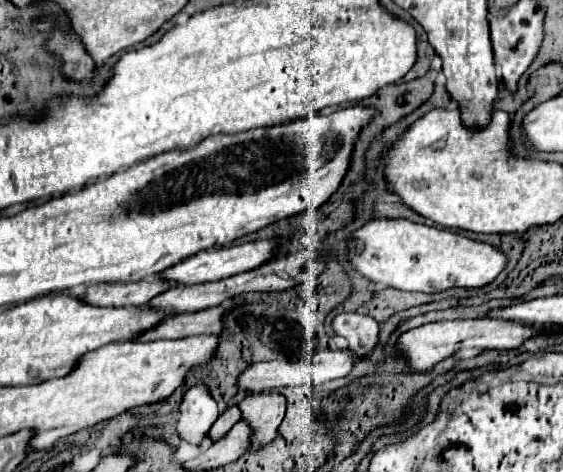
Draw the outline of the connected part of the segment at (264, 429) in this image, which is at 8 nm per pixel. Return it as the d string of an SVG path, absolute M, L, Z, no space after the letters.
M260 393L260 395L248 395L240 403L242 419L248 419L252 423L256 437L252 439L252 445L264 445L276 437L276 429L286 413L286 397L280 393Z

